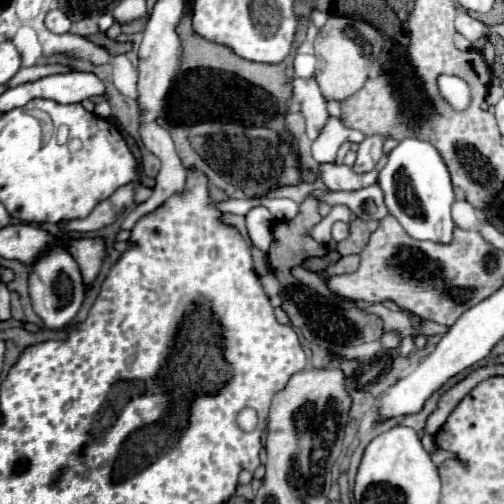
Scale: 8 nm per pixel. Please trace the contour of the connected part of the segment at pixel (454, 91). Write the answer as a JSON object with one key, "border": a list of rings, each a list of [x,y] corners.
{"border":[[[440,76],[438,78],[438,88],[440,88],[440,94],[456,110],[464,110],[470,104],[470,88],[460,78],[456,78],[456,76]]]}

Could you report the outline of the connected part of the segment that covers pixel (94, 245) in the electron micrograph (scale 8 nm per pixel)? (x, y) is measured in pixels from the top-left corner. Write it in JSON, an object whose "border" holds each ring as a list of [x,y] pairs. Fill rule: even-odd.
{"border":[[[84,238],[84,240],[72,240],[68,246],[68,252],[76,258],[84,282],[90,284],[102,266],[102,258],[104,258],[104,242],[100,238]]]}

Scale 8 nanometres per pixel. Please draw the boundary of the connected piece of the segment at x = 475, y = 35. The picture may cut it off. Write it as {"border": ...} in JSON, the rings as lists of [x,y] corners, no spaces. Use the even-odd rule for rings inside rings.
{"border":[[[458,12],[458,16],[456,16],[456,30],[464,38],[468,38],[470,42],[476,42],[480,36],[484,36],[484,28],[486,26],[482,22],[470,18],[466,12]]]}

